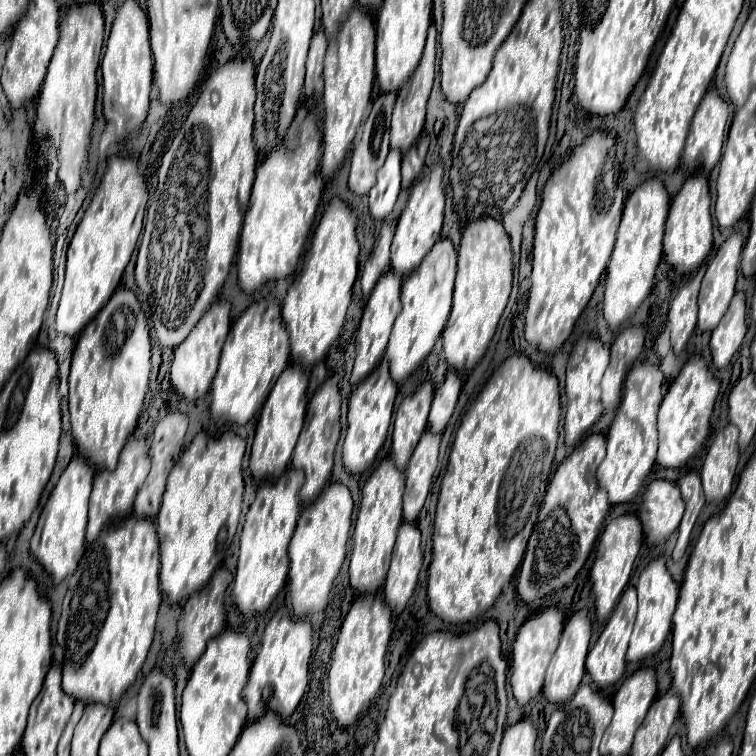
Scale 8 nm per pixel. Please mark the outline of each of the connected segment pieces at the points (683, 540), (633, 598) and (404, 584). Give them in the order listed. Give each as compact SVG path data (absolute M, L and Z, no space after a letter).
M689 472L685 476L681 476L677 480L677 486L681 490L681 496L685 500L685 514L683 514L683 520L679 524L679 538L677 538L677 544L675 544L675 550L673 550L673 560L677 562L683 554L685 554L685 548L689 544L689 534L693 530L693 524L695 524L695 518L703 506L703 488L701 488L701 478L697 472Z
M629 586L619 604L615 606L605 630L601 632L599 640L595 642L595 646L589 650L587 654L587 662L585 662L585 668L587 672L591 674L593 682L599 686L599 688L605 688L605 686L613 686L625 672L625 652L627 652L627 644L629 644L629 636L631 636L631 630L633 630L633 622L635 622L635 612L637 612L637 592L633 586Z
M403 522L397 532L397 542L393 548L391 566L385 580L385 602L395 614L401 614L407 600L413 596L417 586L417 576L423 562L421 552L421 532L415 524Z

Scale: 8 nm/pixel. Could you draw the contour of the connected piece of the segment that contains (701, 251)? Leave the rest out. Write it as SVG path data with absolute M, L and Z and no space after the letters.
M693 174L685 180L681 190L671 202L665 238L663 238L663 254L679 272L697 270L711 252L713 246L713 224L711 224L711 196L707 176Z

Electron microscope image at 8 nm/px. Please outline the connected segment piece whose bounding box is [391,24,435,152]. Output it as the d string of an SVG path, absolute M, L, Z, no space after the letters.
M431 24L427 32L427 44L425 44L421 62L417 70L413 72L413 76L409 78L409 82L405 84L405 88L399 92L399 98L395 104L395 112L391 118L391 148L399 148L401 152L407 152L411 144L419 138L423 130L423 122L425 122L425 104L427 104L427 98L433 86L433 74L435 74L435 26Z

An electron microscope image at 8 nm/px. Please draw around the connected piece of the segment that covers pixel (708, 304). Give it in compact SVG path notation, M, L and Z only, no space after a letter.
M733 232L709 262L703 276L703 292L699 292L697 328L713 330L727 312L727 306L735 294L741 248L743 236L741 232Z

